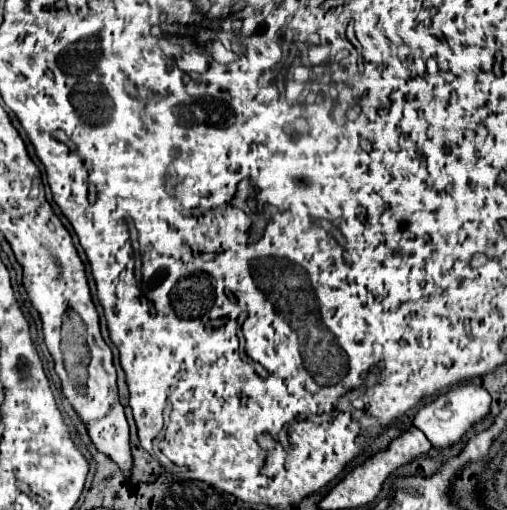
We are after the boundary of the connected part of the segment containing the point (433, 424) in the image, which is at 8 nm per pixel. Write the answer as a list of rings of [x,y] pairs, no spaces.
[[[468,383],[468,385],[458,385],[458,387],[450,389],[448,393],[442,393],[436,399],[432,399],[430,403],[422,405],[416,411],[412,423],[414,423],[414,427],[418,427],[426,435],[426,439],[434,447],[444,449],[444,447],[456,443],[456,441],[460,441],[474,423],[478,423],[480,419],[484,419],[488,415],[488,411],[490,411],[488,391],[484,387],[480,387],[480,385]]]

